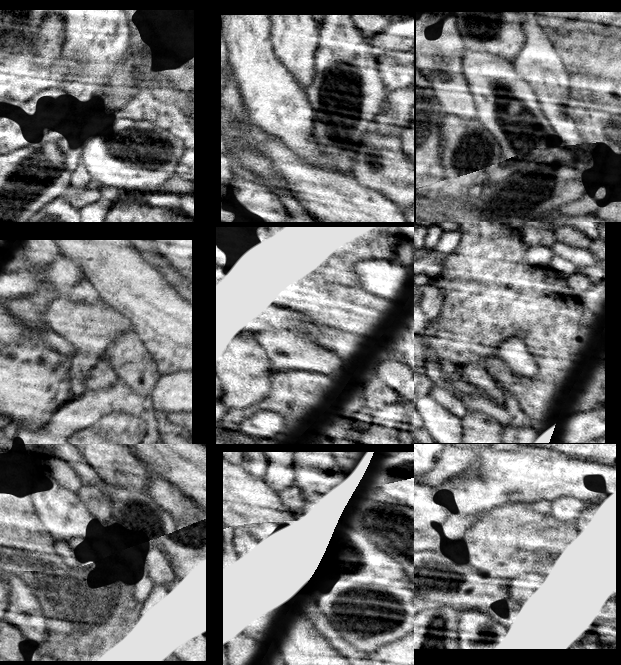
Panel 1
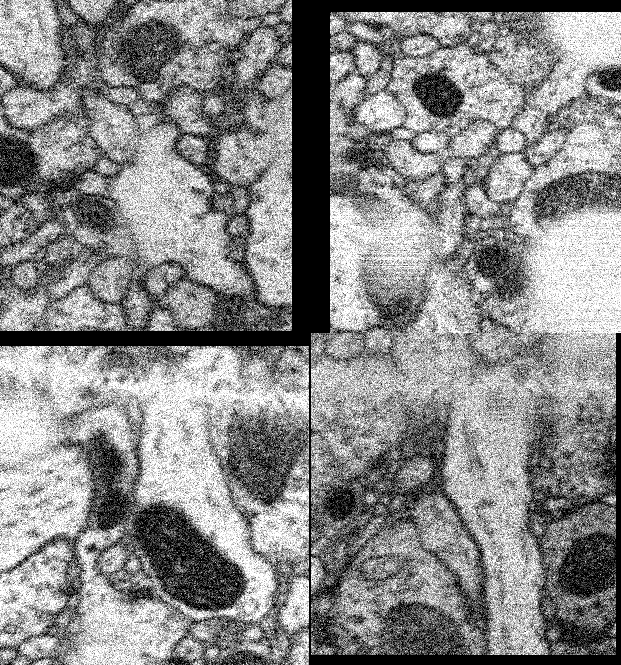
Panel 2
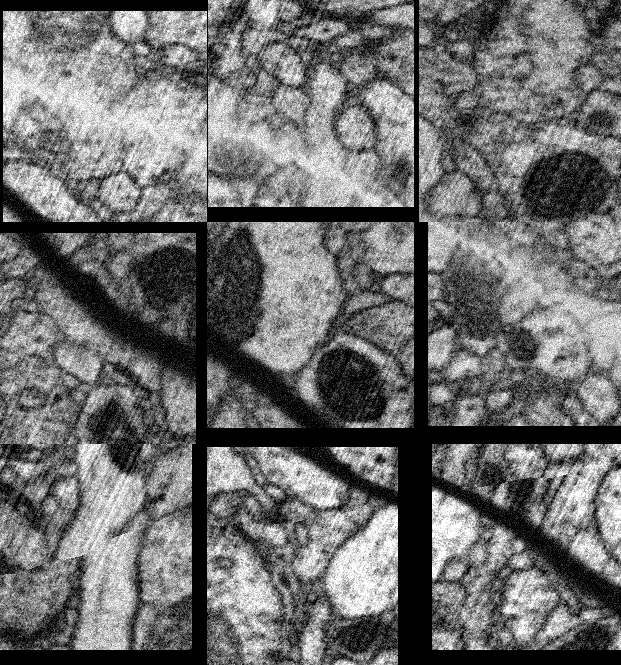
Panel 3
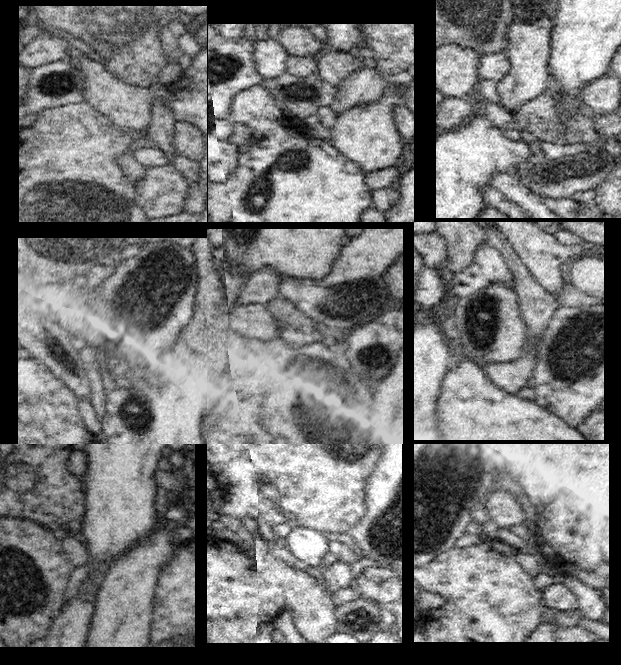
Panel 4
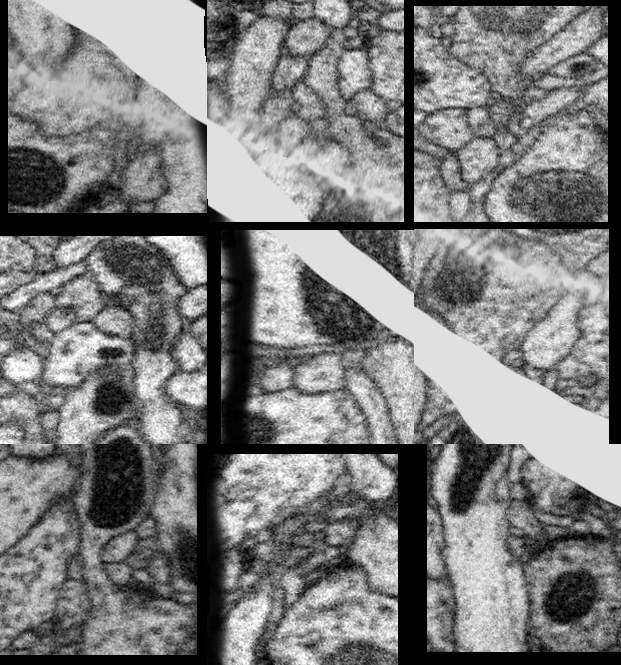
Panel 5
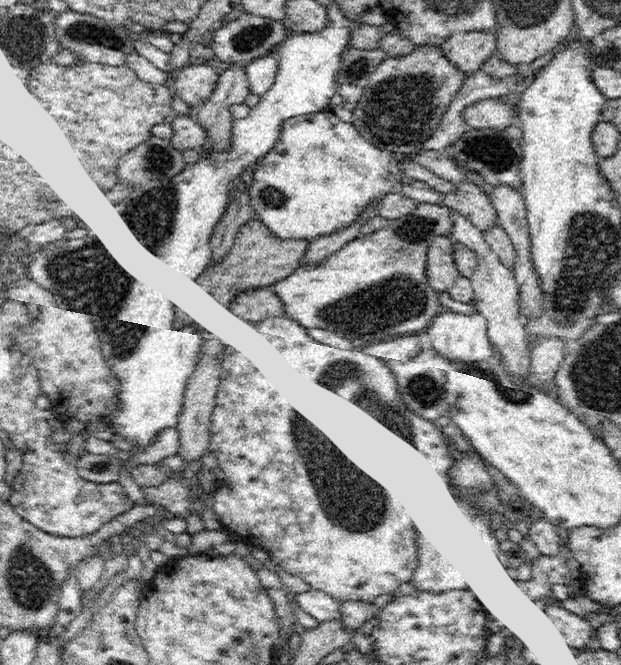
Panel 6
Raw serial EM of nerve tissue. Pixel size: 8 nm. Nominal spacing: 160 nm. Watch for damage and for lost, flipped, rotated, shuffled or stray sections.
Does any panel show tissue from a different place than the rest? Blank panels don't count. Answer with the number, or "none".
1

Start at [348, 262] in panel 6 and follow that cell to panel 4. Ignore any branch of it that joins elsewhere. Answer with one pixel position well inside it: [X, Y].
[446, 198]

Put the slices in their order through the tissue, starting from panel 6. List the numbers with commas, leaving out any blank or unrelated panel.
6, 4, 2, 5, 3

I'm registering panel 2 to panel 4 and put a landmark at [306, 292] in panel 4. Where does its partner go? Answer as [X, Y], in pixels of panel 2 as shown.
[282, 311]

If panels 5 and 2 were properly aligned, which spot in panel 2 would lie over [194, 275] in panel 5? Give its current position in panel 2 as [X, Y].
[167, 252]

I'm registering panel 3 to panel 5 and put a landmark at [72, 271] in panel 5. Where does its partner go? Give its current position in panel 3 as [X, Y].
[530, 234]

